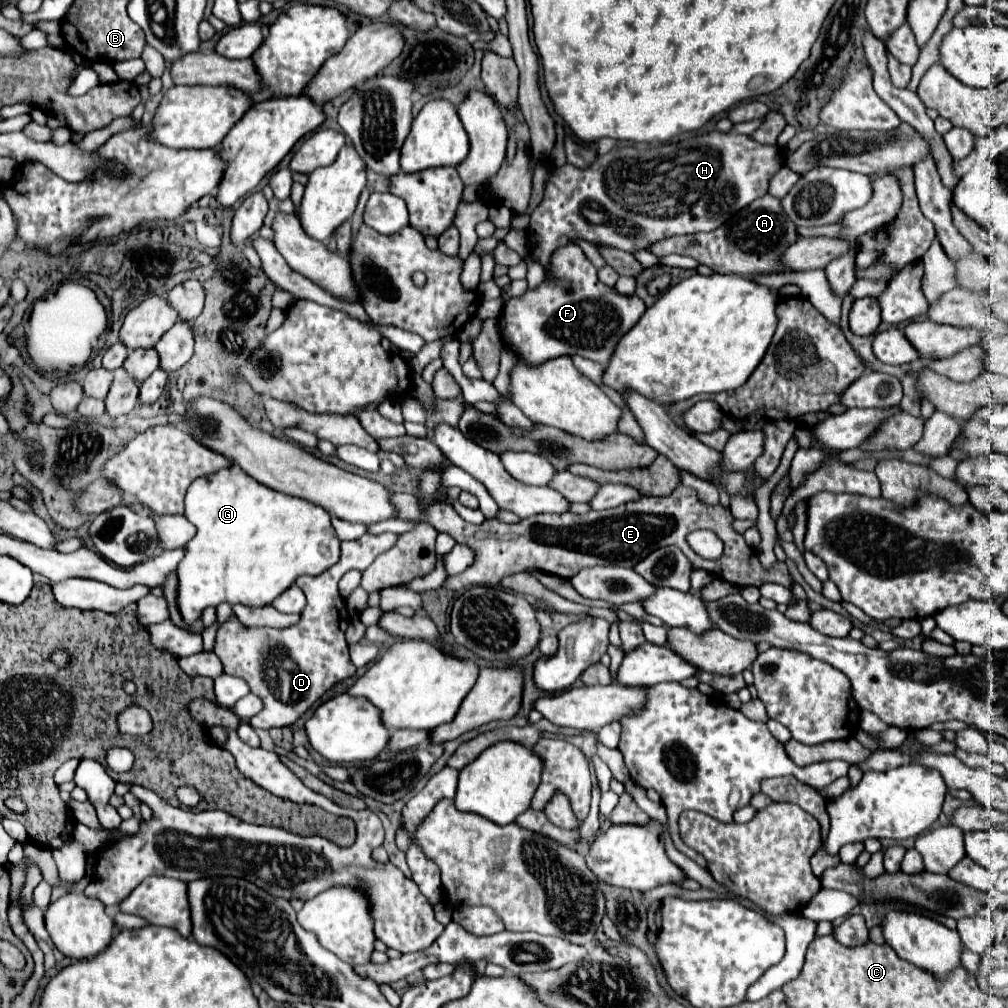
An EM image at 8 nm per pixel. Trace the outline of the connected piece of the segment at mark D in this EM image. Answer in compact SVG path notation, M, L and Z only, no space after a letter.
M382 533L362 535L354 541L342 541L342 557L334 567L316 577L298 577L296 585L304 591L308 603L302 611L302 619L296 625L286 629L246 629L236 621L236 617L232 617L218 629L214 653L220 657L224 673L242 677L250 685L252 693L264 701L264 709L250 719L254 729L268 731L296 723L332 685L356 673L344 639L348 613L338 593L338 581L350 569L368 569L368 565L372 565L380 553L386 553L392 545L396 545L396 537L396 533Z

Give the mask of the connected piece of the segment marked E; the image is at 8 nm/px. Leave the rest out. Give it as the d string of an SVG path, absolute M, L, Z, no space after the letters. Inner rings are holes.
M676 487L668 497L642 497L606 511L588 511L584 515L574 513L542 513L522 519L520 523L502 523L498 519L486 519L480 525L466 523L452 504L438 500L422 509L416 495L408 493L390 493L390 503L396 509L398 519L408 521L424 520L438 532L454 537L458 543L464 543L474 549L476 561L470 569L460 575L448 577L446 587L452 591L462 591L472 585L496 587L506 575L520 573L526 569L540 569L564 579L574 577L584 567L594 565L624 565L634 567L638 561L648 557L658 547L678 545L688 557L692 569L712 571L716 577L734 583L738 587L764 583L778 583L786 589L792 589L794 579L788 573L786 563L776 563L772 569L764 569L756 557L756 549L748 547L744 537L734 531L734 517L730 509L718 505L706 505L698 499L696 489ZM696 529L710 529L724 541L724 555L716 561L708 561L690 551L686 535Z

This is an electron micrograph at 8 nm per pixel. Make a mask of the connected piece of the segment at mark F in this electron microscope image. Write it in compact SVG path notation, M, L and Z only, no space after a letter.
M578 245L560 247L552 255L552 277L538 289L510 299L500 315L500 335L504 343L528 363L540 365L560 355L580 355L606 365L616 343L626 335L646 311L636 295L620 295L596 277L596 267L586 259Z

